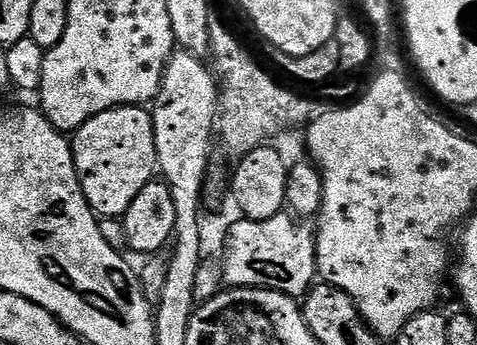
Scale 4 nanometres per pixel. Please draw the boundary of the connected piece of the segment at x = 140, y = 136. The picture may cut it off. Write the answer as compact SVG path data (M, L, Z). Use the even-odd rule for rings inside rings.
M143 106L115 107L98 113L77 129L70 142L84 196L97 216L122 217L130 209L130 201L157 174L152 112Z

